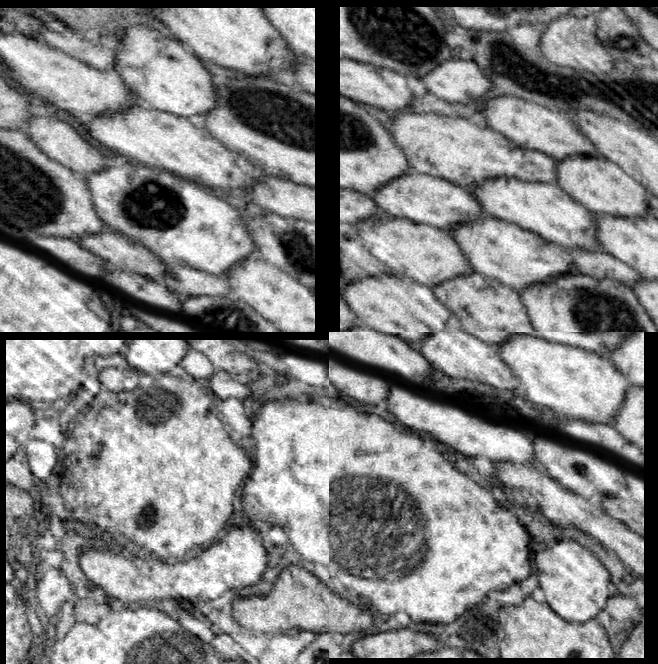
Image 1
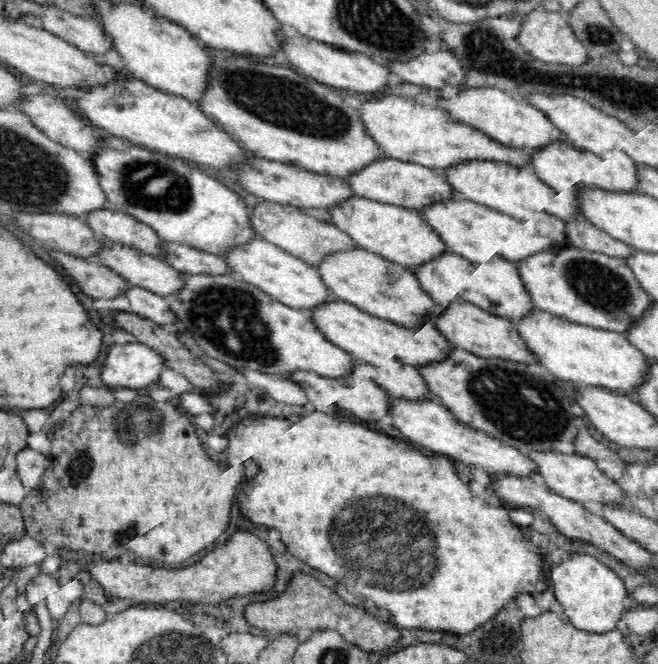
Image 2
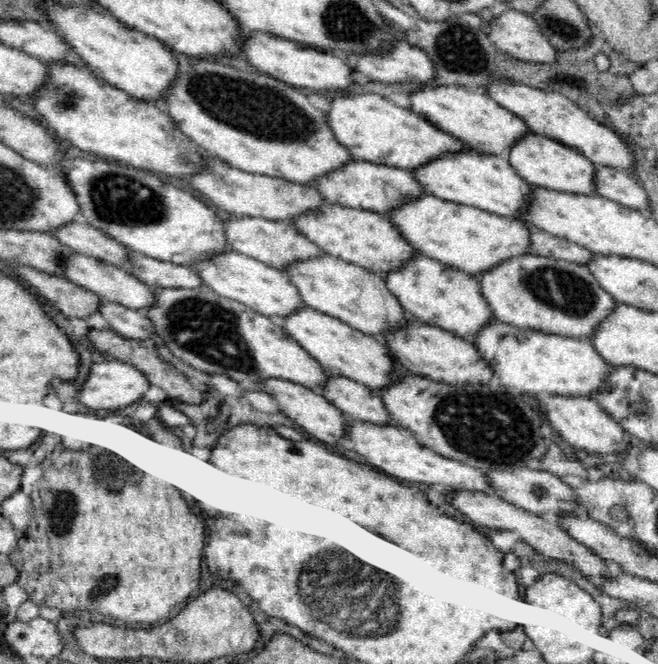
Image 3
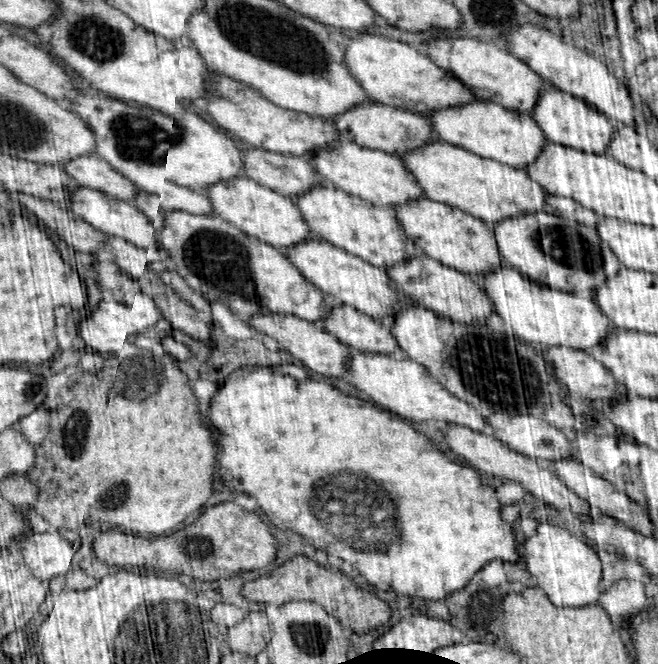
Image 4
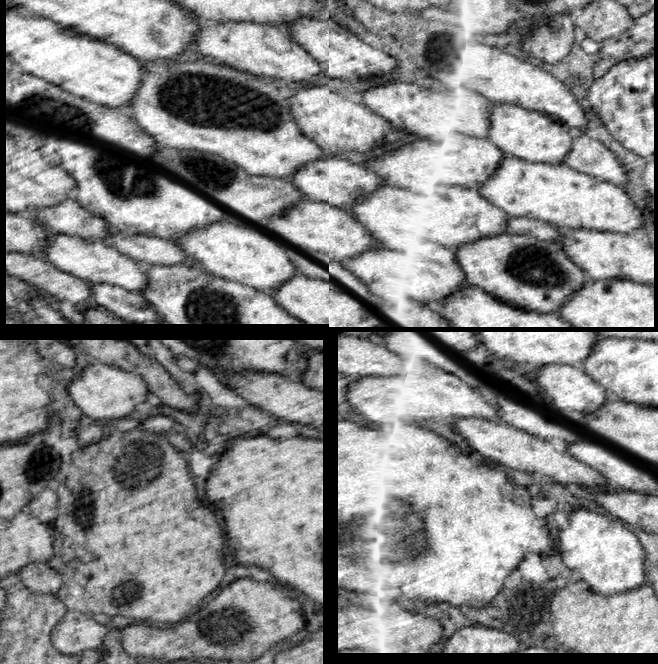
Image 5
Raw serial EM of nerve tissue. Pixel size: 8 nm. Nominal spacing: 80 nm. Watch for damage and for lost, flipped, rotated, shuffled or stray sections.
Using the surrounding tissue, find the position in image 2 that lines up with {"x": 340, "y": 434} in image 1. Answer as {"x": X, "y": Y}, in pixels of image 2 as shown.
{"x": 355, "y": 453}

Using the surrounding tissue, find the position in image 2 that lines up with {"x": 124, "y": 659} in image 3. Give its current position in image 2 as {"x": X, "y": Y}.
{"x": 154, "y": 605}

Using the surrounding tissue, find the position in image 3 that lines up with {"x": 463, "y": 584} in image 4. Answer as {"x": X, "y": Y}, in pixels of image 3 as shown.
{"x": 459, "y": 656}

